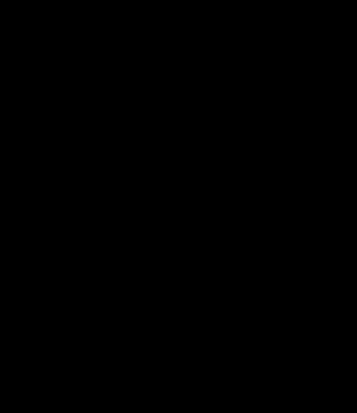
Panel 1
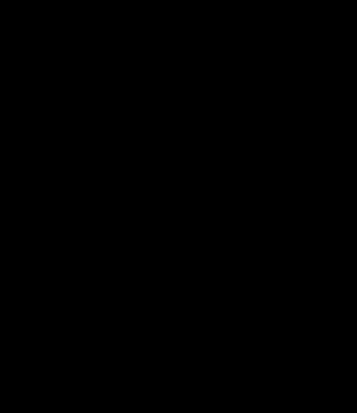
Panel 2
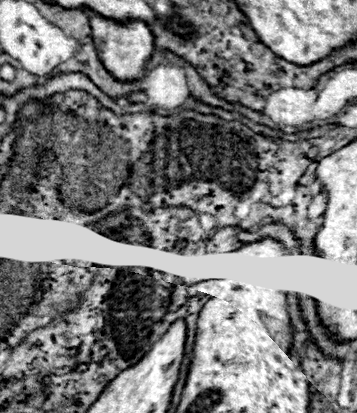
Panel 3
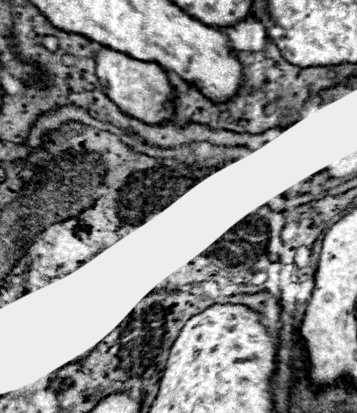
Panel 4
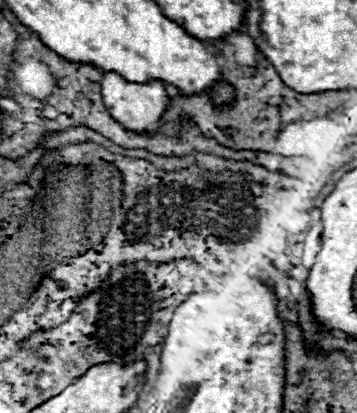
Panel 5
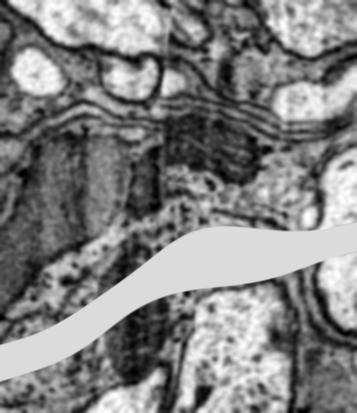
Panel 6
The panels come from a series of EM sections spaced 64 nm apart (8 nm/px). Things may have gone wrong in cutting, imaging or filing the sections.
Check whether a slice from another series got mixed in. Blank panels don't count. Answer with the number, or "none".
none

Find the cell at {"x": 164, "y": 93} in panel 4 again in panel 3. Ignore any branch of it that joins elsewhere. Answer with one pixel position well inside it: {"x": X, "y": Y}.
{"x": 123, "y": 51}

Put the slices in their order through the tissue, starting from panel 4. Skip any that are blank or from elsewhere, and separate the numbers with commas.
4, 5, 6, 3

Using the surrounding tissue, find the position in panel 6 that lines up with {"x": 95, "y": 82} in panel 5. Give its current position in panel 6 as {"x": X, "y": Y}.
{"x": 96, "y": 71}

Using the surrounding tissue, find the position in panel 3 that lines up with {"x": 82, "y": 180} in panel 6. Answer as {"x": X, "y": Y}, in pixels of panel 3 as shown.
{"x": 76, "y": 171}

